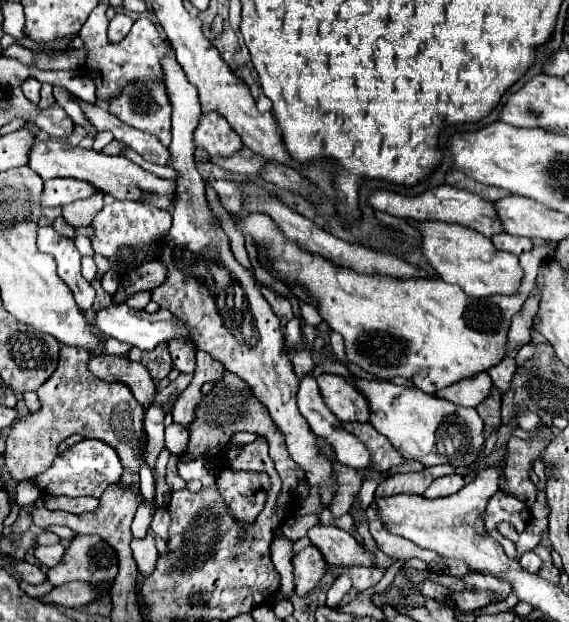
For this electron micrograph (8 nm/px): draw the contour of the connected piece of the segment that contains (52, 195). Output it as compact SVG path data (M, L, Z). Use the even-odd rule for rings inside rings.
M54 178L44 182L44 192L40 198L40 208L54 208L54 206L66 206L70 202L76 202L80 198L90 198L92 194L98 194L96 188L88 186L88 182L76 182L74 178Z

